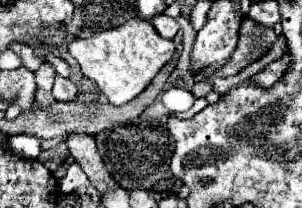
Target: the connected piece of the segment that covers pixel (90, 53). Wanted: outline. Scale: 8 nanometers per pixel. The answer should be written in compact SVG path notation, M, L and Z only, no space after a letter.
M132 17L124 25L100 31L86 39L72 39L68 51L78 61L82 73L98 83L98 89L112 105L124 105L140 95L150 79L166 65L174 55L174 43L160 37L150 21Z

